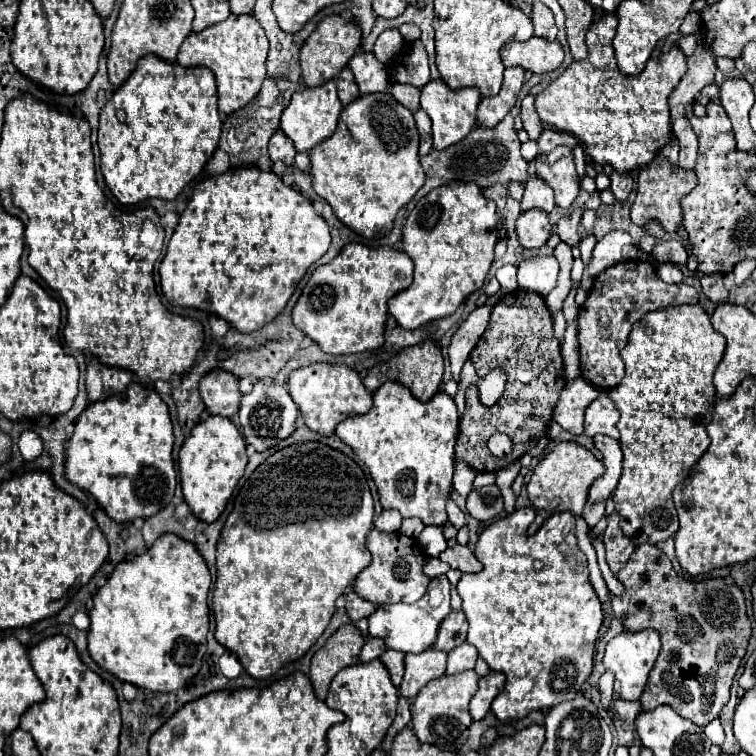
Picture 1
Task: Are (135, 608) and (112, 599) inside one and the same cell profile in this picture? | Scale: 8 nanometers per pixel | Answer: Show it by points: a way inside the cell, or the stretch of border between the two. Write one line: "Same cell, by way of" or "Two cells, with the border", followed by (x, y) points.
Same cell, by way of (126, 597)

